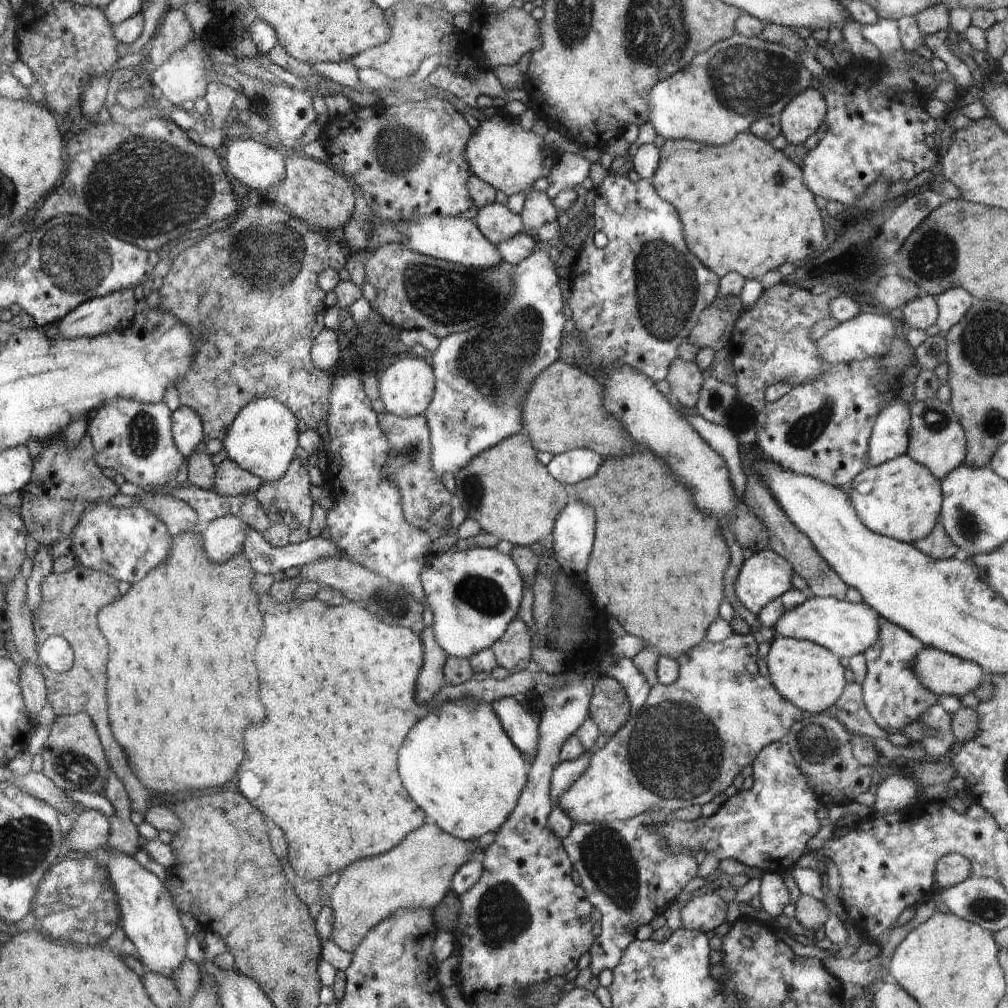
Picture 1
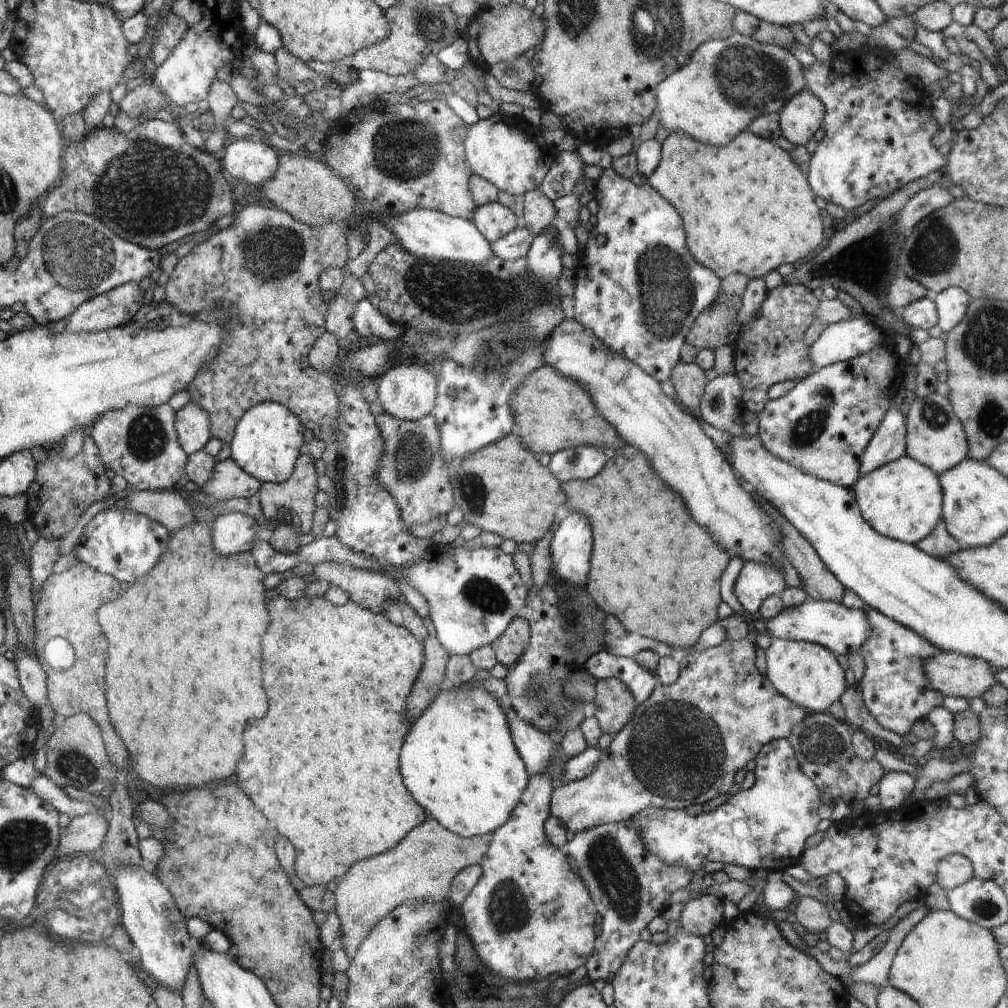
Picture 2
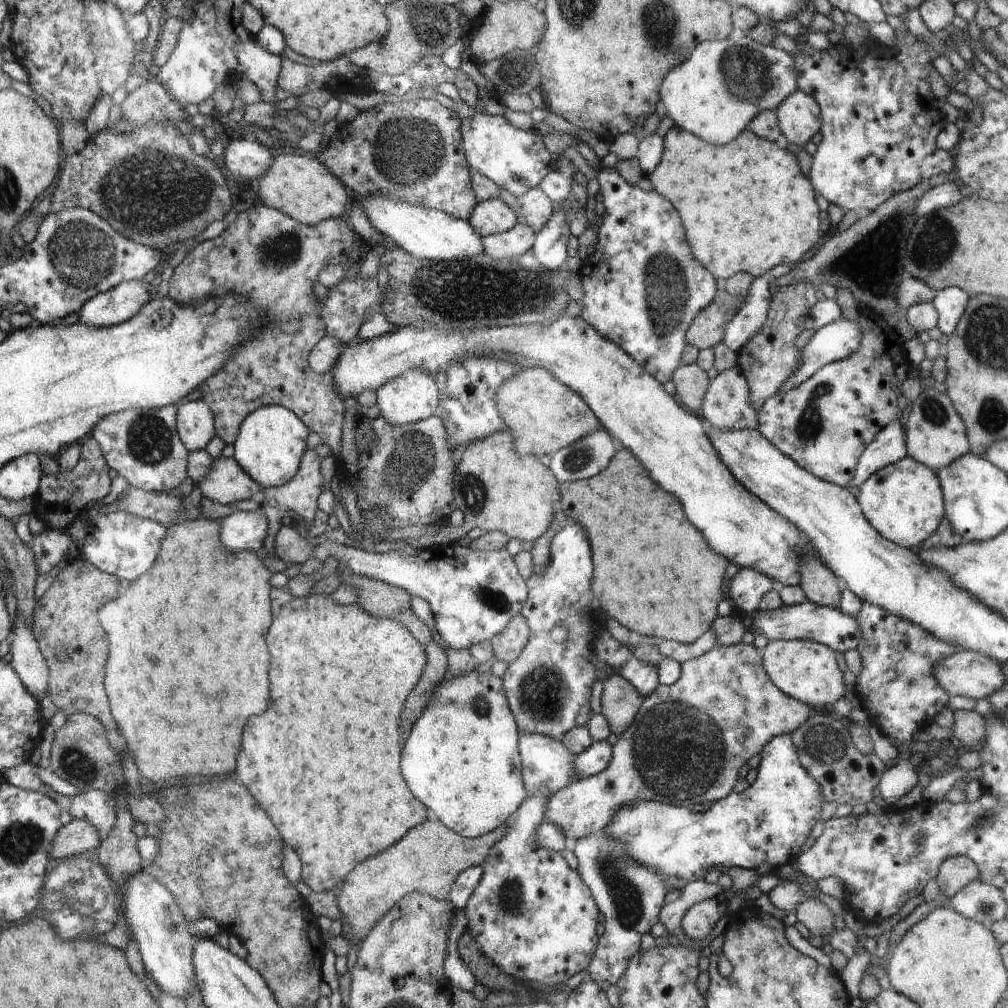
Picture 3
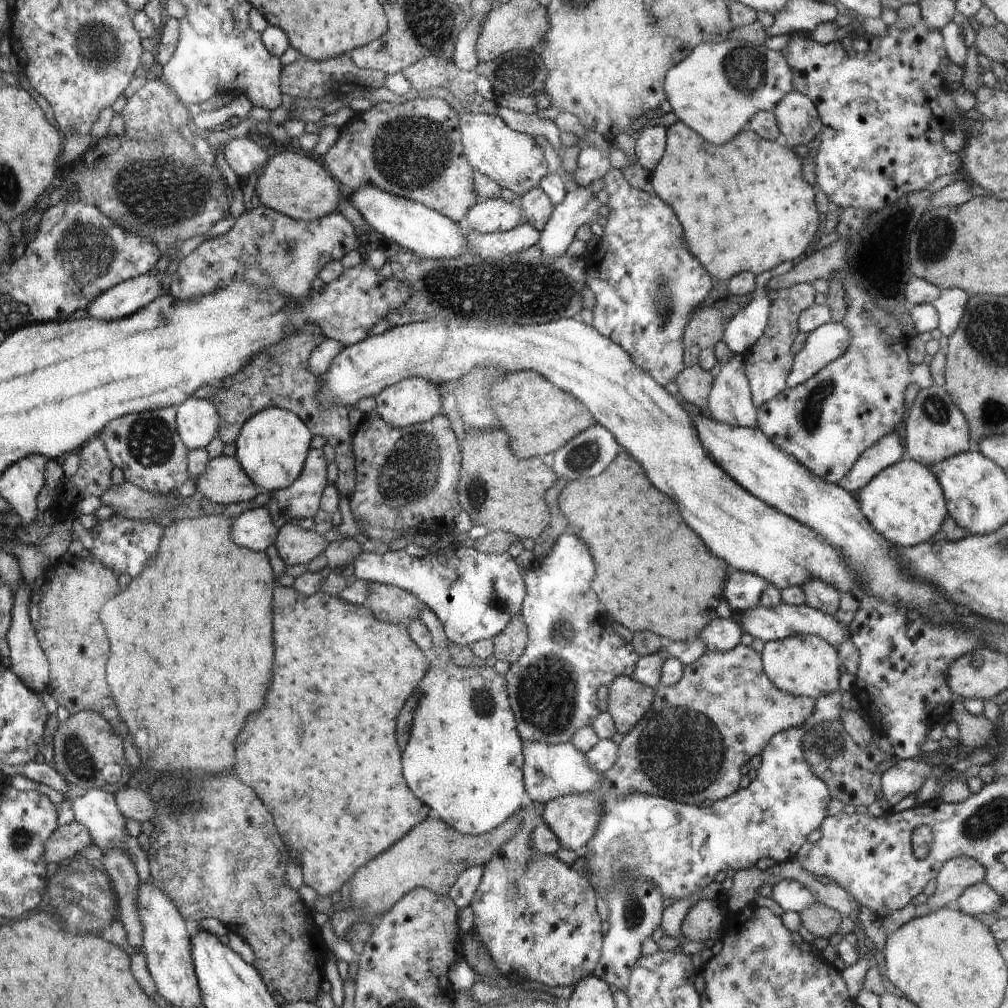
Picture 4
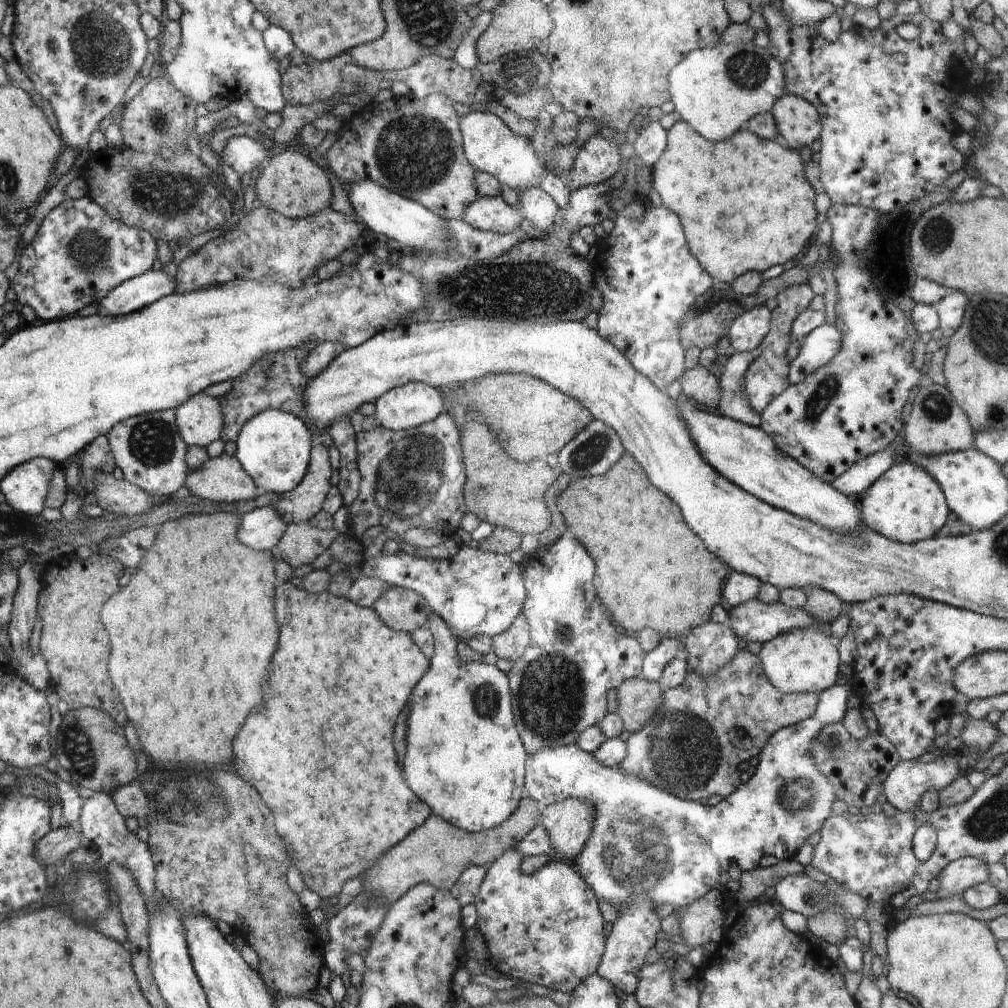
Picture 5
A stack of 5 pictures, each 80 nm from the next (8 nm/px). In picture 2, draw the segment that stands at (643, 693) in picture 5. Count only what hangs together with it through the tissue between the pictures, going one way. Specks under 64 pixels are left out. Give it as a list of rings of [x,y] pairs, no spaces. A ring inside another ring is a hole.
[[[598,679],[596,696],[592,700],[591,713],[604,734],[618,734],[632,720],[637,702],[632,692],[620,679]]]

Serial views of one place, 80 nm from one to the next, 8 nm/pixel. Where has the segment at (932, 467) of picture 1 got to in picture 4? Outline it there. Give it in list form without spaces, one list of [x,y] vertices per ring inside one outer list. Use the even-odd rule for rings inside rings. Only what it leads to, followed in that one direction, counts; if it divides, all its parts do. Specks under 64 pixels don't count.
[[[934,384],[920,389],[916,401],[905,416],[902,430],[906,433],[906,456],[926,467],[970,450],[968,422],[943,386]]]

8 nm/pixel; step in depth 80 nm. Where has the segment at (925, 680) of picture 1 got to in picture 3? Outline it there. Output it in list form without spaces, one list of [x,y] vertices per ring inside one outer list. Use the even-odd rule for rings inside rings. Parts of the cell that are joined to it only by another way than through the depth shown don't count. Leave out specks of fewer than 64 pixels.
[[[958,650],[952,656],[946,656],[934,666],[934,678],[941,688],[946,690],[950,696],[960,696],[970,698],[974,701],[986,699],[990,694],[1000,690],[1005,684],[1002,665],[982,652],[972,652],[972,650]]]

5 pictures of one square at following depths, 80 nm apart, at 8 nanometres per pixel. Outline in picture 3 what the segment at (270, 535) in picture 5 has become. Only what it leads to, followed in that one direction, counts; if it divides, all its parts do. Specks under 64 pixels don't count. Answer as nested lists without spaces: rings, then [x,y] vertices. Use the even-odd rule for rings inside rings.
[[[234,511],[220,520],[222,546],[230,552],[253,551],[267,558],[267,552],[263,548],[267,532],[268,522],[261,511]]]

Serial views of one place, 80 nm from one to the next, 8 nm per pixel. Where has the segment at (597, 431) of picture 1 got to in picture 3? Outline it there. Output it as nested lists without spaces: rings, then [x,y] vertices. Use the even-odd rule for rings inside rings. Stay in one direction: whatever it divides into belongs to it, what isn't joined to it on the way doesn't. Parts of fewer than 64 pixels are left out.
[[[527,368],[502,385],[498,390],[498,407],[508,424],[508,431],[514,436],[518,455],[554,455],[580,438],[603,429],[601,420],[590,410],[582,396],[558,382],[552,372],[544,368]]]

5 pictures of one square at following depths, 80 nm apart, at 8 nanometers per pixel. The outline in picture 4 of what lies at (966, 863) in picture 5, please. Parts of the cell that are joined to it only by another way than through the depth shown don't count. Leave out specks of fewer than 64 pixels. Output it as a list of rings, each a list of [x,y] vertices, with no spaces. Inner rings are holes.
[[[955,856],[948,860],[938,872],[938,885],[926,903],[918,905],[914,918],[922,918],[943,907],[957,903],[960,894],[985,878],[984,868],[972,858]]]

